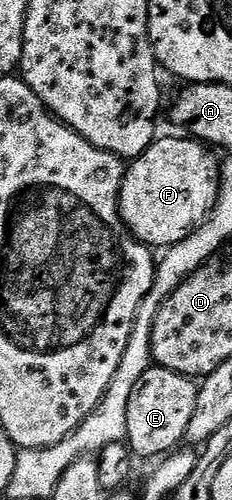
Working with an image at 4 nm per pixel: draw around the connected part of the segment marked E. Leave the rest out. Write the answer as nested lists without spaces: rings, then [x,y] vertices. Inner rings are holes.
[[[156,366],[149,368],[147,374],[143,374],[143,378],[139,378],[139,386],[135,386],[135,390],[131,390],[131,402],[127,402],[127,434],[125,440],[134,457],[164,457],[180,445],[177,444],[180,440],[184,441],[188,437],[191,414],[195,414],[197,389],[198,385],[190,377]]]

